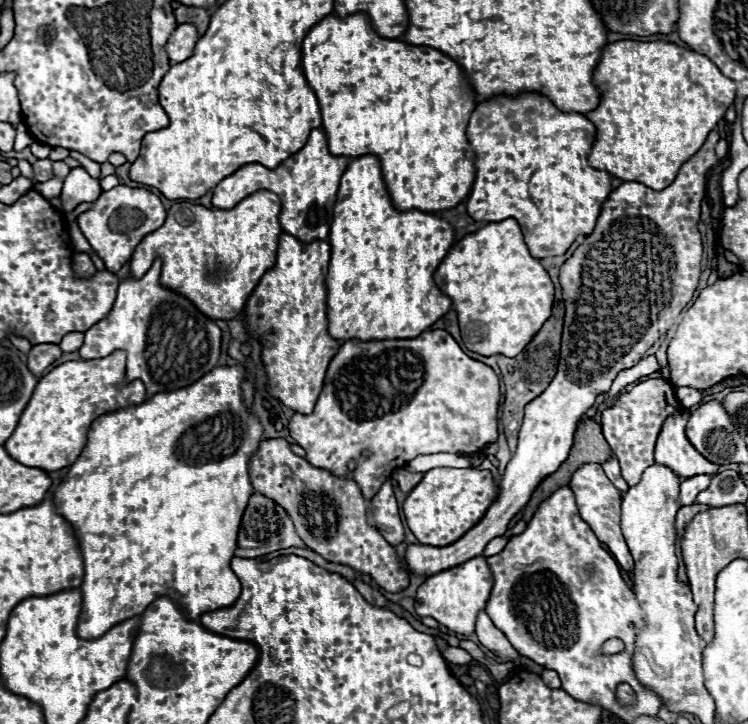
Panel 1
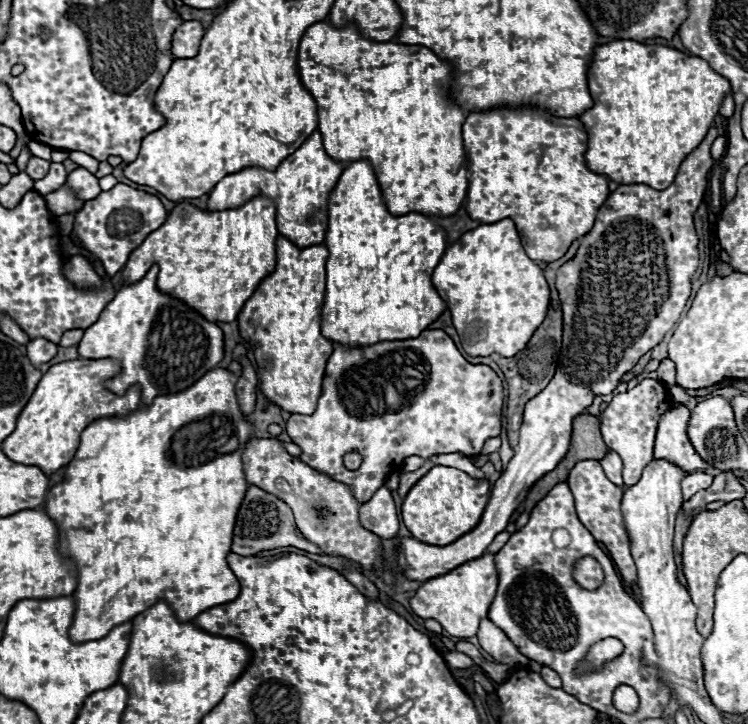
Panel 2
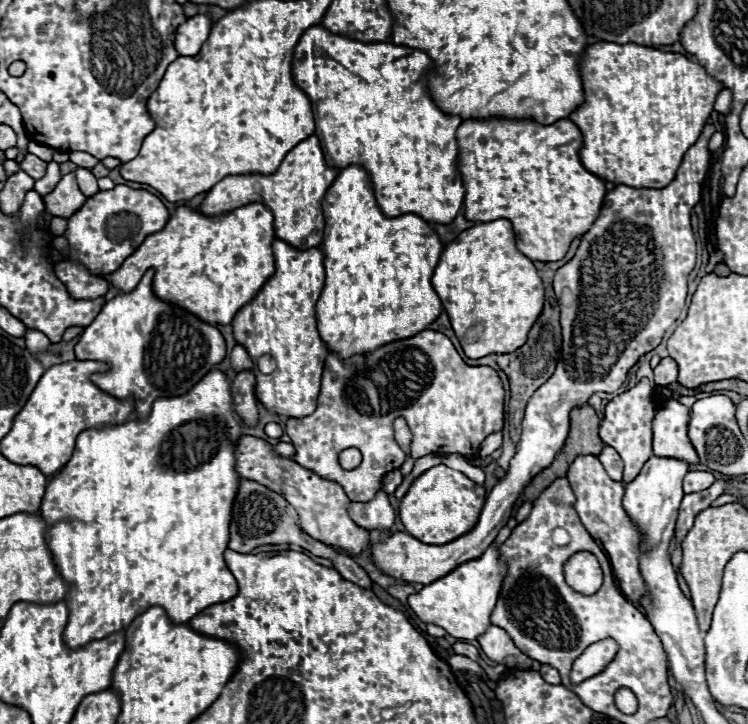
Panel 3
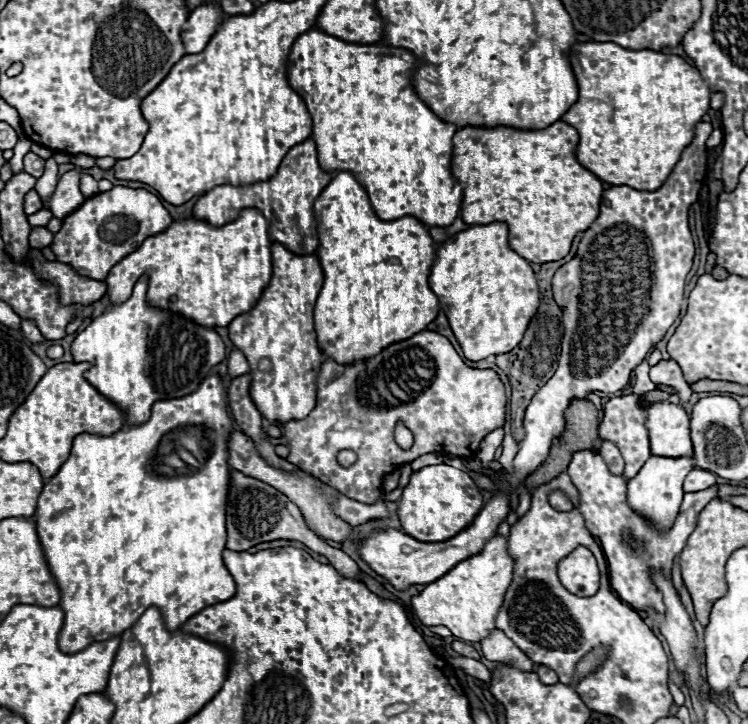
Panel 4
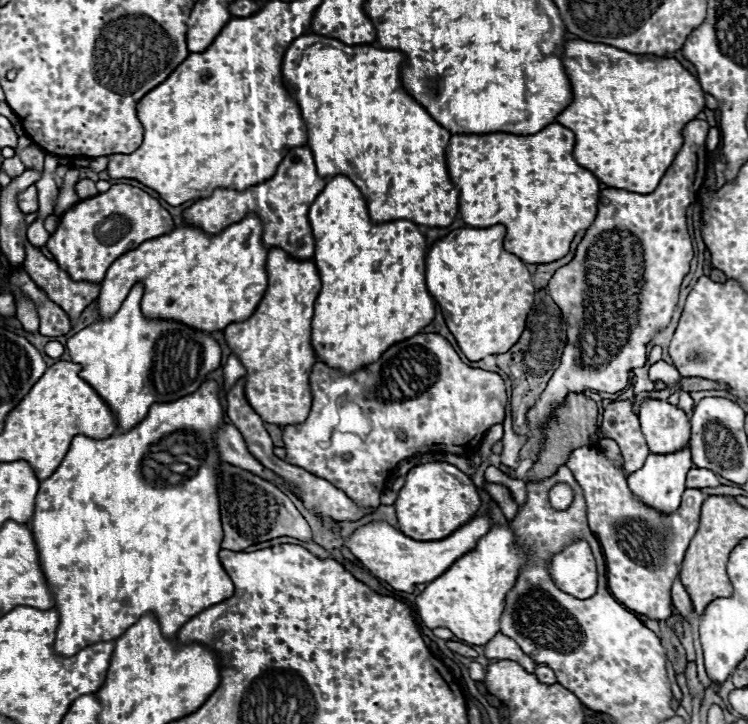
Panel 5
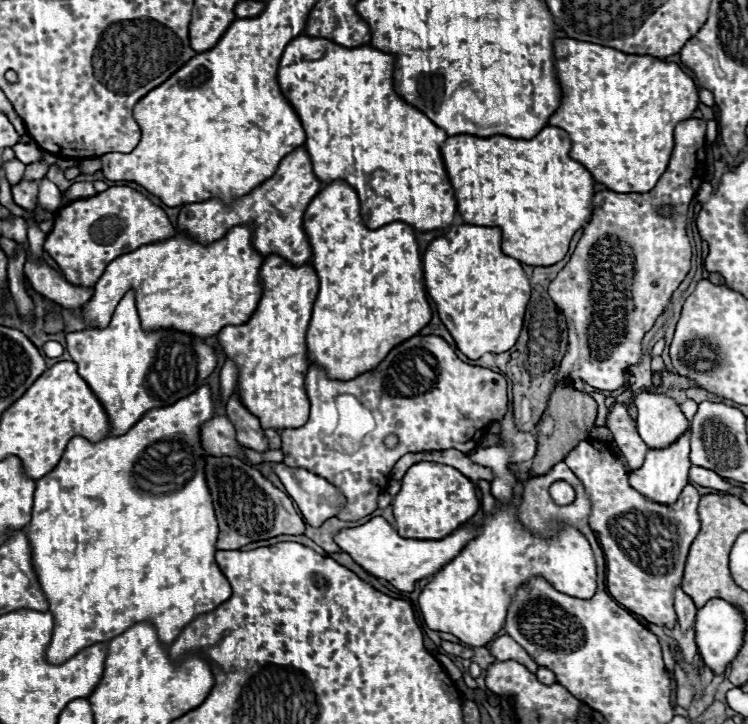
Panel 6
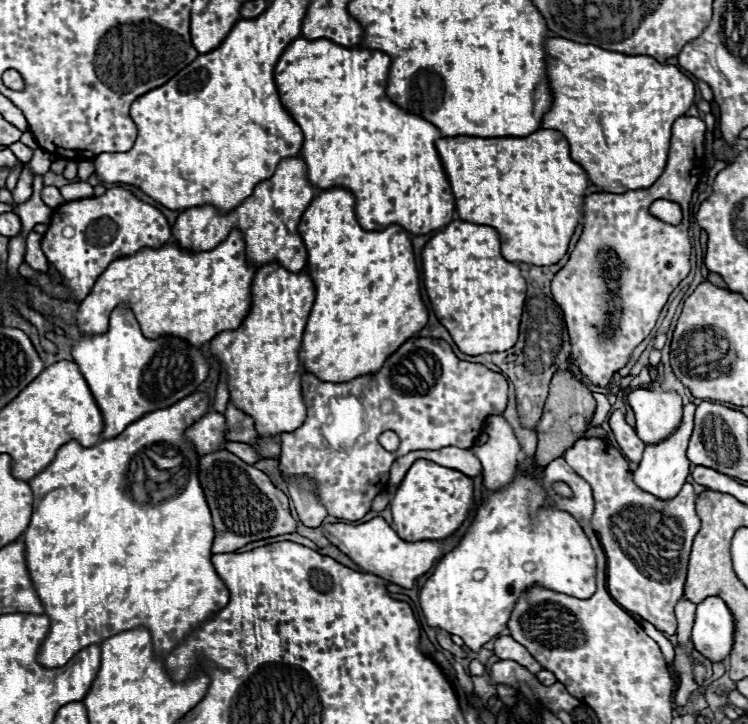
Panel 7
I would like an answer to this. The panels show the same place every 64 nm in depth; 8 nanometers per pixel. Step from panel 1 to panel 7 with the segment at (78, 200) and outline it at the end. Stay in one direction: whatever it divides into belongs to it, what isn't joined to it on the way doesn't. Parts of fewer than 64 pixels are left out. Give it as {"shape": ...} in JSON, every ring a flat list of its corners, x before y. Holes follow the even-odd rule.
{"shape":[[74,182,66,184,60,188,60,194,64,200,80,200,80,198,90,198,92,196,92,186,88,182]]}

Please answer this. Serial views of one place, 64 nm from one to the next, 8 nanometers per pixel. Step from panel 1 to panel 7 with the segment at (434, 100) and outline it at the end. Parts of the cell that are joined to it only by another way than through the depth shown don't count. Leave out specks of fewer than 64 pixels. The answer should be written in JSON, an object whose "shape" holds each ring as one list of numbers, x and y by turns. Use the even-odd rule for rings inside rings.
{"shape":[[300,36,294,42,290,42,290,46,282,52,282,56,280,56,280,60,278,60,276,68,274,68,274,82,276,82,276,88,278,88,280,102,290,112,290,116,296,120,296,124,300,126,300,130,304,134,300,156,304,160,304,164,306,164,306,176,308,176,310,184,314,184,320,190,328,190,328,188,346,188,346,190,350,190,354,194,354,198,356,198,354,210,356,210,358,224,366,232,380,232,380,230,388,228,390,224,398,224,398,226,402,226,404,230,408,230,414,236,424,236,424,234,430,234,430,232,446,226,454,218,454,194,452,194,452,190,448,190,450,182,448,182,448,178,444,174,440,156,438,156,436,146,434,146,434,140,442,138,442,134,428,120,422,120,420,116,402,112,388,96,384,96,386,94,386,82,388,82,388,68,390,68,390,56,384,54,384,52,360,50,360,48,342,48,342,46,338,46,338,44,330,42,330,40,322,40,322,38,320,40,306,40,306,38]]}

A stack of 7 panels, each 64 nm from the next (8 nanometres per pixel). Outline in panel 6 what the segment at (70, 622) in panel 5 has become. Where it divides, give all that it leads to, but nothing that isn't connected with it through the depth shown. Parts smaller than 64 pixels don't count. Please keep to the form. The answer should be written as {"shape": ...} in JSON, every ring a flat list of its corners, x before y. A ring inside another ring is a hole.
{"shape":[[202,386,194,394,178,400,172,406,148,410,122,436,110,436,110,438,104,438,96,444,90,444,88,440,84,440,80,436,72,438,68,442,60,462,46,476,36,480,32,520,24,528,24,532,26,532,26,536,30,540,30,548,32,548,34,572,38,576,42,592,48,600,48,612,52,612,52,616,54,616,54,632,52,632,52,640,46,648,46,660,50,664,64,664,66,660,70,660,70,656,74,656,74,652,80,652,82,648,86,648,86,644,108,642,114,636,122,634,124,630,128,630,132,624,138,624,138,622,150,622,158,632,158,640,164,646,170,646,190,622,194,622,202,614,208,614,208,612,216,610,220,604,224,604,232,596,232,588,230,588,228,580,224,578,224,574,220,572,220,568,214,560,214,552,216,552,214,544,218,540,218,524,216,524,210,492,208,492,208,486,206,486,206,480,204,480,206,452,202,450,200,436,198,436,200,426,206,420,210,420,212,416,214,416,212,392,210,392,208,386]]}

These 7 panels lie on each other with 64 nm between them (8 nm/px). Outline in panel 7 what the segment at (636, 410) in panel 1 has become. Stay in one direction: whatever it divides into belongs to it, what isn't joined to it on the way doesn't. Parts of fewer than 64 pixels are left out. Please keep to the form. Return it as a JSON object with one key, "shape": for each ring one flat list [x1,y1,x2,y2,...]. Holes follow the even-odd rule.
{"shape":[[614,410,612,414,610,414,610,428,612,428,612,432,614,432,614,436,616,436,616,442,618,442,618,446,620,446,620,450,622,450,622,454,630,460,630,462,640,462,640,458,642,458,642,452,644,452,644,442,638,438,638,434,636,434,636,430,632,428,632,426,628,426,626,424,626,420,624,420,624,414,620,412,620,410]]}

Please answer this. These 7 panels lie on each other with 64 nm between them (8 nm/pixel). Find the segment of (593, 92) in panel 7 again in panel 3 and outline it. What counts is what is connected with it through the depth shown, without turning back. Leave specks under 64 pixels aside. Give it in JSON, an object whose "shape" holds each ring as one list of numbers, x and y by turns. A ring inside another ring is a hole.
{"shape":[[590,44,578,58,578,72,584,86,584,102,568,118,580,128,584,138,580,160,602,180,634,188,664,188,670,184,684,152,698,140,714,108,716,94,722,90,722,84,708,76,698,62,638,44]]}

